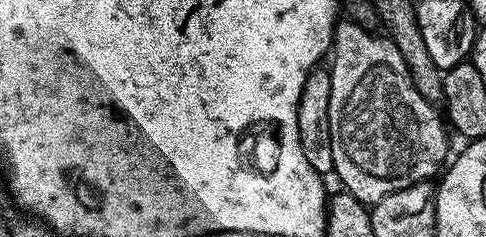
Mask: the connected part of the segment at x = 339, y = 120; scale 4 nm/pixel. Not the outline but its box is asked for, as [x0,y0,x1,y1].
[328,21,448,205]

